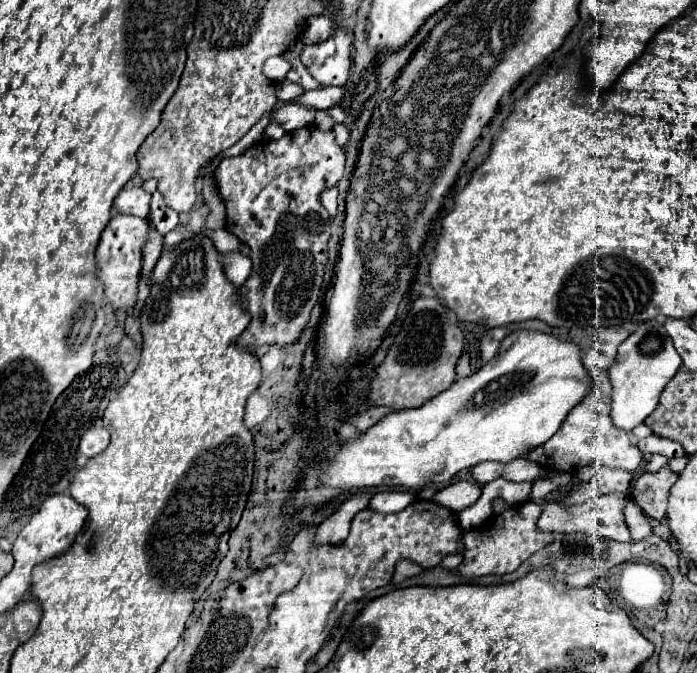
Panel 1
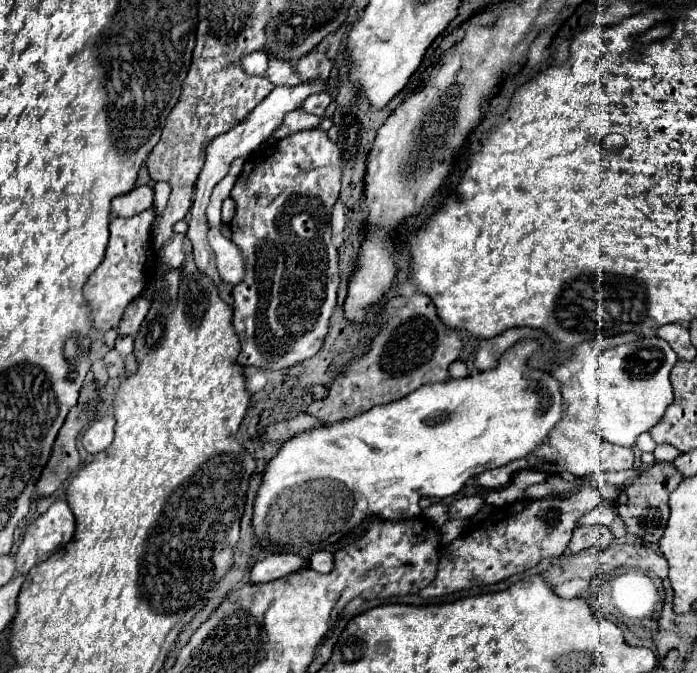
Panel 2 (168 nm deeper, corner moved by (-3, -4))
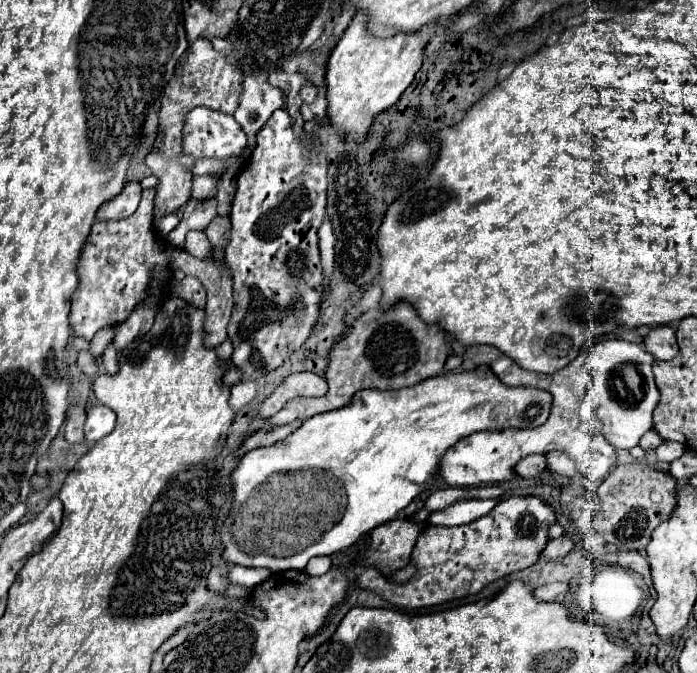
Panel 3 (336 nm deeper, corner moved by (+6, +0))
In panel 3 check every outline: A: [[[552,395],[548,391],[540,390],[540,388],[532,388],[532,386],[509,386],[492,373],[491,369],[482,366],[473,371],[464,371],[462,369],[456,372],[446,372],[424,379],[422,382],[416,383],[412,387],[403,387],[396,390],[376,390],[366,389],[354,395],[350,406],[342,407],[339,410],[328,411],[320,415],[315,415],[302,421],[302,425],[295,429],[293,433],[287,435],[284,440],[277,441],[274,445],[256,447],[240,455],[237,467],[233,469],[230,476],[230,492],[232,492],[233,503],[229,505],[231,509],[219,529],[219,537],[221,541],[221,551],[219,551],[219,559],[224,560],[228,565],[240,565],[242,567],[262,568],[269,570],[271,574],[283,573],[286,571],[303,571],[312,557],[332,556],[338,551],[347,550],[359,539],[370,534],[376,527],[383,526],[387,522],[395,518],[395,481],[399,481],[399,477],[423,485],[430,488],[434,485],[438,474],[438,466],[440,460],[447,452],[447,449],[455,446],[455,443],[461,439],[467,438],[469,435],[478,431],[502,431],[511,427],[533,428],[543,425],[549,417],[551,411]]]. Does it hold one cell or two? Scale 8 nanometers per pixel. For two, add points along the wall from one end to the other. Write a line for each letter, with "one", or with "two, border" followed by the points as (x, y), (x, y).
A: one

